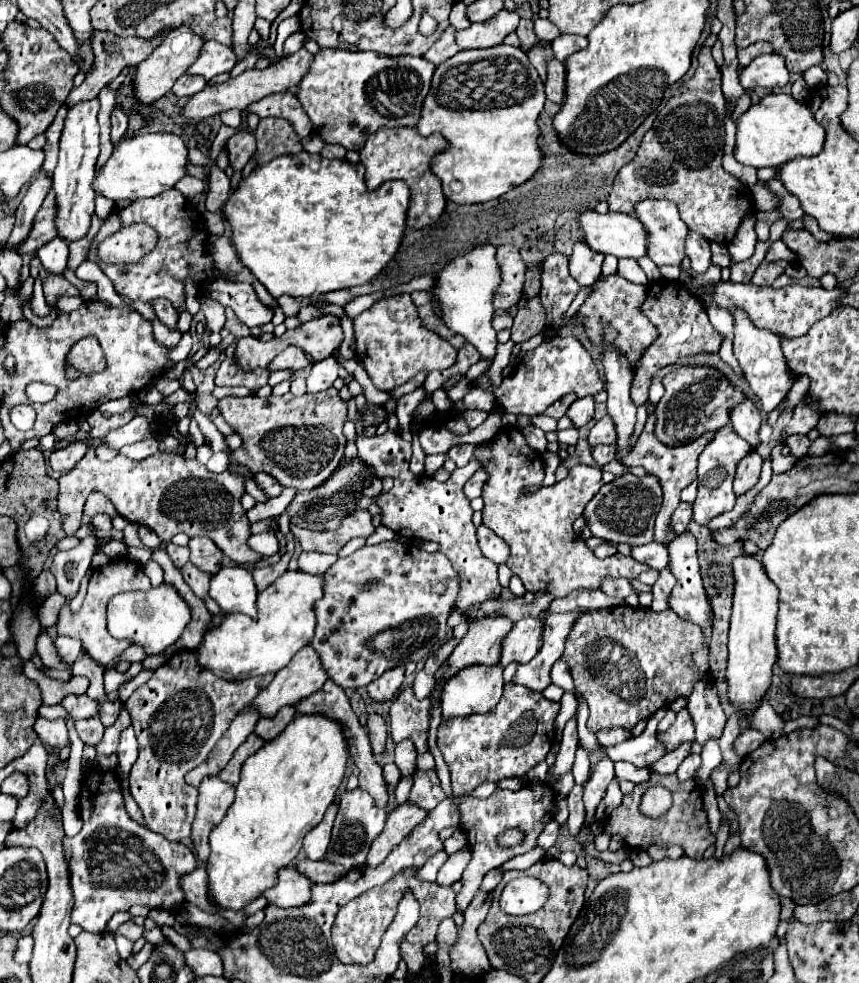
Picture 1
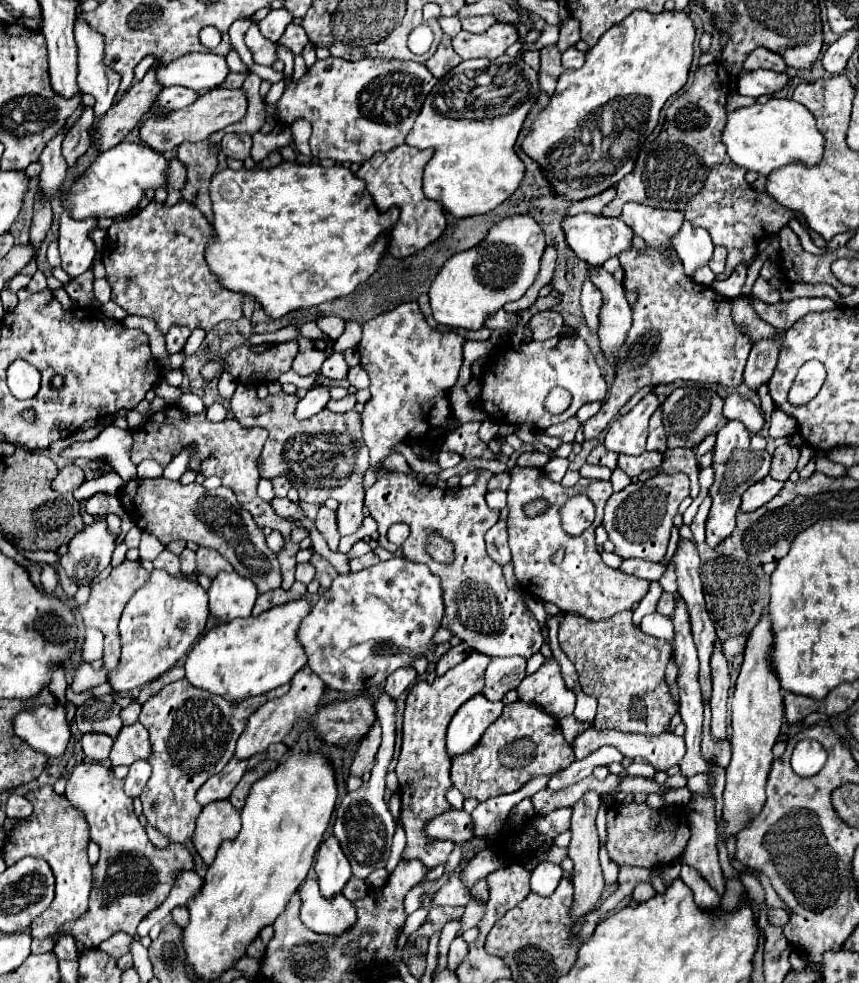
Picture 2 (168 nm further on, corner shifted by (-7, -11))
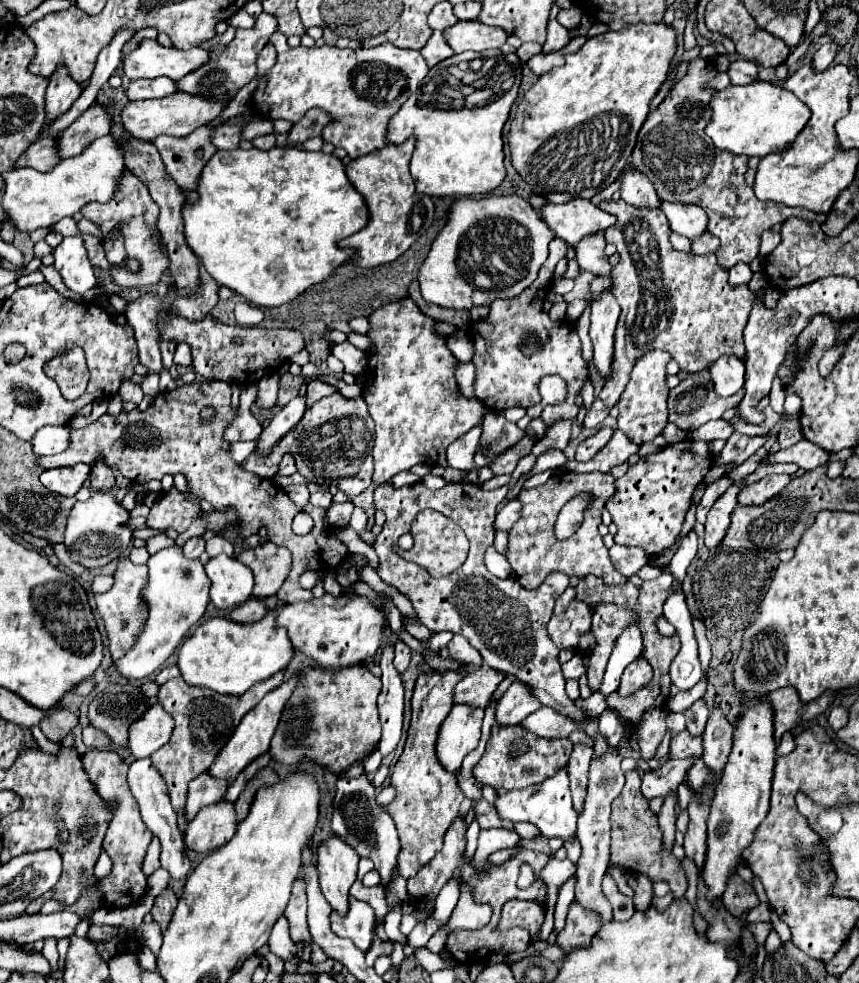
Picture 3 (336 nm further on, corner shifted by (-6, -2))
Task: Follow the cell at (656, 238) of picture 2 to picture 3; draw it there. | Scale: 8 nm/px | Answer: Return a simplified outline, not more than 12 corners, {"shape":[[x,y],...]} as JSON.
{"shape":[[639,170],[621,172],[621,198],[659,208],[651,180]]}

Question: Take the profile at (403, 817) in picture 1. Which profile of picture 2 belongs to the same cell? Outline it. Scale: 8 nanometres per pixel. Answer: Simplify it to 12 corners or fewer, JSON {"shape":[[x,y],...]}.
{"shape":[[448,809],[424,823],[430,839],[462,843],[472,837],[472,817]]}

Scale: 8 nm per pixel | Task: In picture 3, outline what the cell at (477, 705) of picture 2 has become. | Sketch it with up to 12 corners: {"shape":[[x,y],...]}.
{"shape":[[453,706],[437,736],[437,760],[455,774],[477,748],[483,708]]}

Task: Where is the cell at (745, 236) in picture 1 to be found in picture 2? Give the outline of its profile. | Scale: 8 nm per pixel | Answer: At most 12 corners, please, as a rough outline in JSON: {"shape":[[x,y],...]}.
{"shape":[[740,263],[726,281],[716,281],[716,293],[736,297],[746,281],[748,265]]}

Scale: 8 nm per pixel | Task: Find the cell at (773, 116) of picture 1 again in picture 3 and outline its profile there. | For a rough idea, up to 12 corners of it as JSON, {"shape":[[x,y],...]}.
{"shape":[[729,64],[705,132],[715,148],[759,158],[787,148],[807,104]]}

